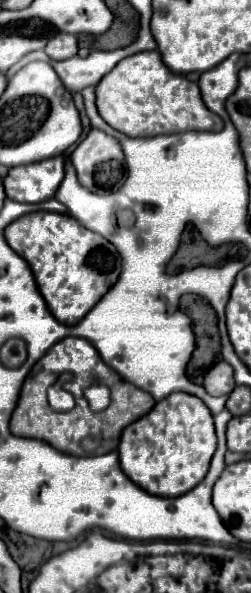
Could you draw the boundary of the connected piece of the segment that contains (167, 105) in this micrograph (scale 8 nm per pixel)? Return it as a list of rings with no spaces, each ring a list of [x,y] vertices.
[[[158,50],[124,58],[96,86],[96,106],[100,116],[118,132],[132,138],[178,134],[186,130],[222,130],[222,120],[206,108],[196,82],[186,80],[166,68]]]

